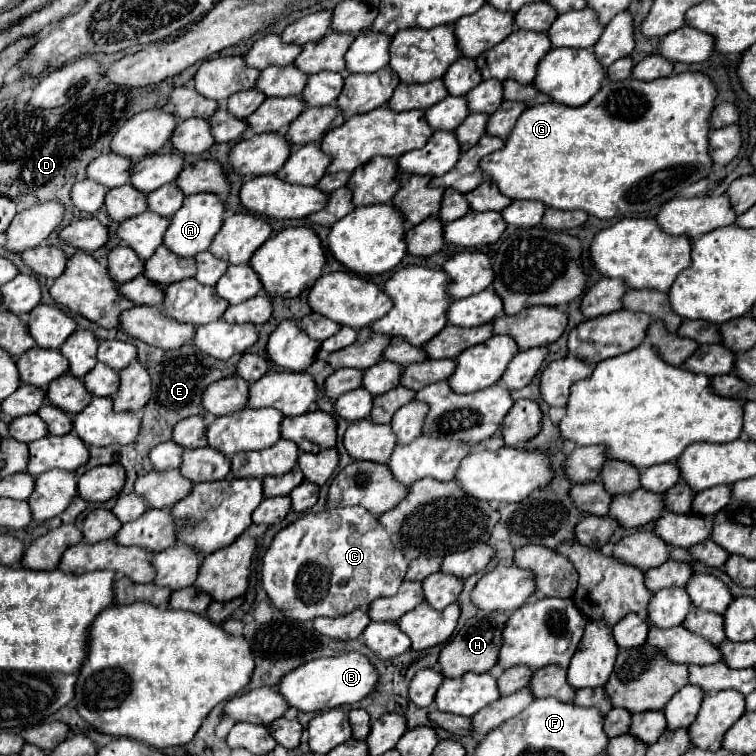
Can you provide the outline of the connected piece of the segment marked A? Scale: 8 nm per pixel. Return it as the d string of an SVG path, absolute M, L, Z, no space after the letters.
M198 193L184 197L182 209L170 217L170 227L166 229L162 245L168 251L174 251L174 255L178 257L194 257L196 253L206 251L222 225L222 213L224 213L224 203L214 193Z

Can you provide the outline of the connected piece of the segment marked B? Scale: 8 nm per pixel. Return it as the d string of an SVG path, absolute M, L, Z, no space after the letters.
M346 653L340 657L314 659L310 663L304 663L302 667L296 667L294 671L286 673L280 679L276 689L286 699L288 707L294 707L294 709L306 713L306 711L334 709L334 707L340 707L344 703L356 703L374 691L376 679L378 679L378 675L364 655Z

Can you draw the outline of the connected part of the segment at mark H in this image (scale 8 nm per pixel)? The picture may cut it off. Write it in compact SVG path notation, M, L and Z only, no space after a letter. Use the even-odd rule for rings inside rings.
M480 613L466 621L466 625L456 633L456 637L446 643L440 651L438 665L440 673L448 679L460 677L464 673L486 673L496 665L498 649L502 645L502 627L506 625L508 615L506 613ZM486 615L486 617L484 617Z

